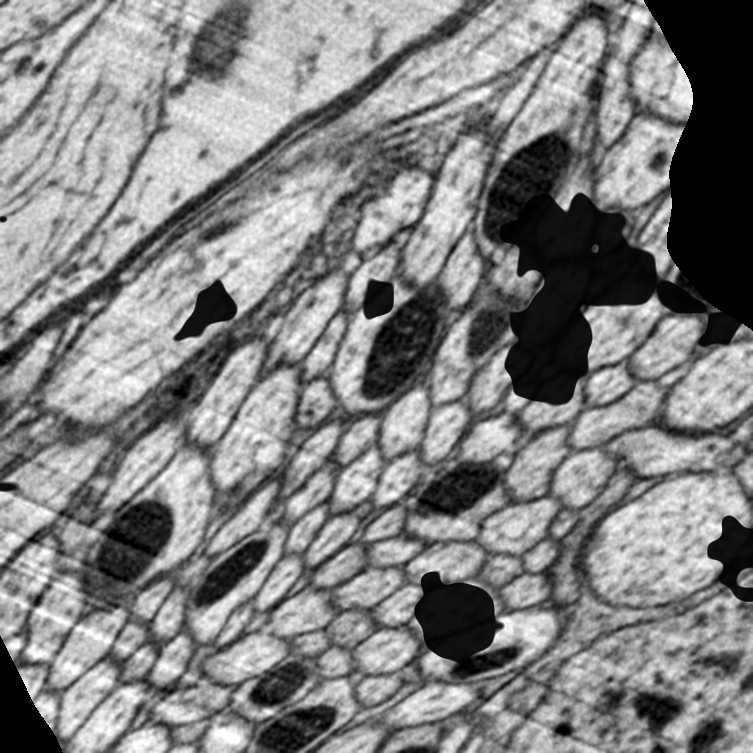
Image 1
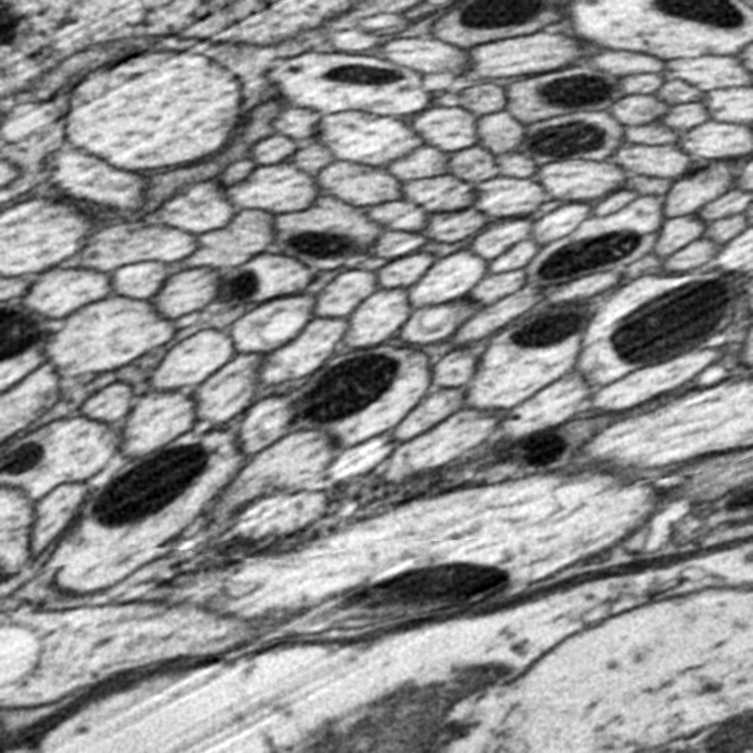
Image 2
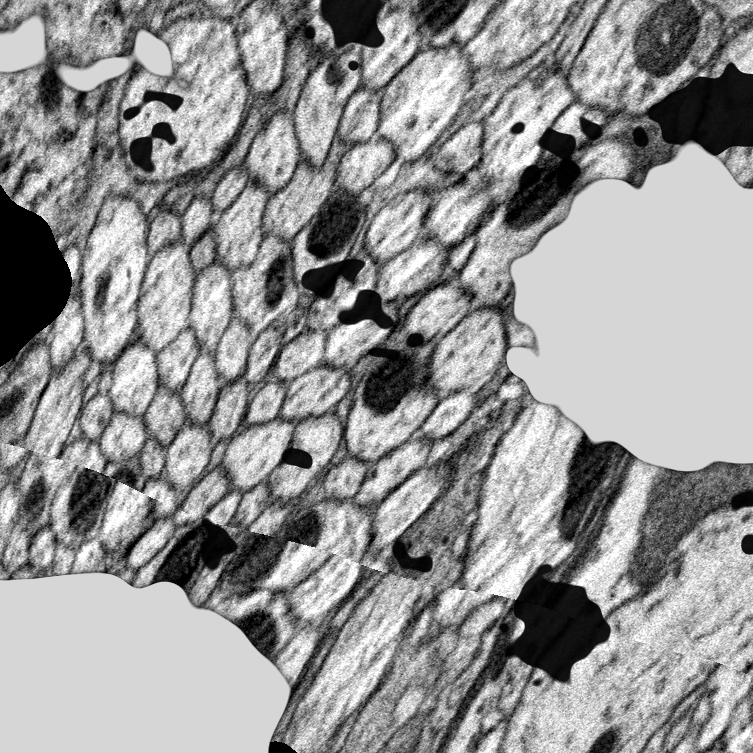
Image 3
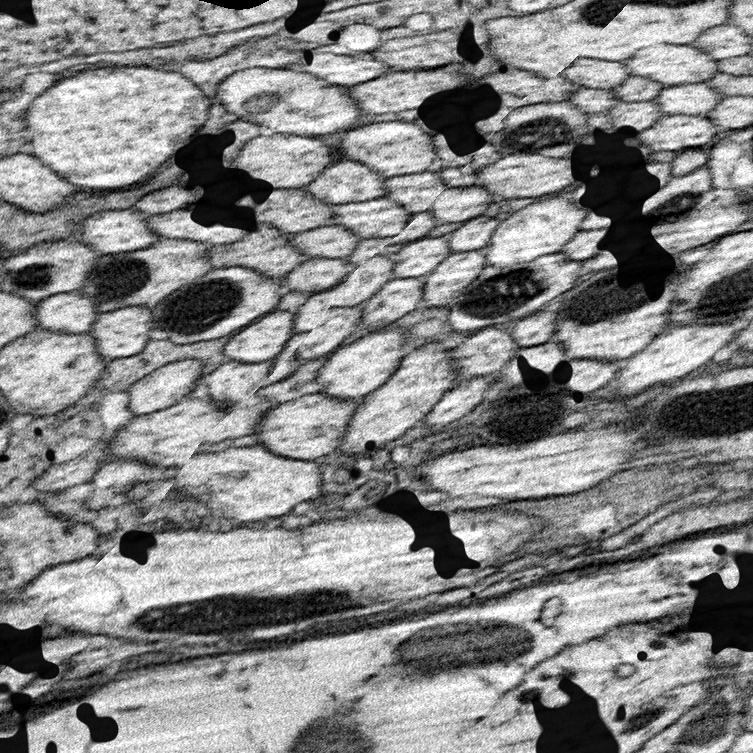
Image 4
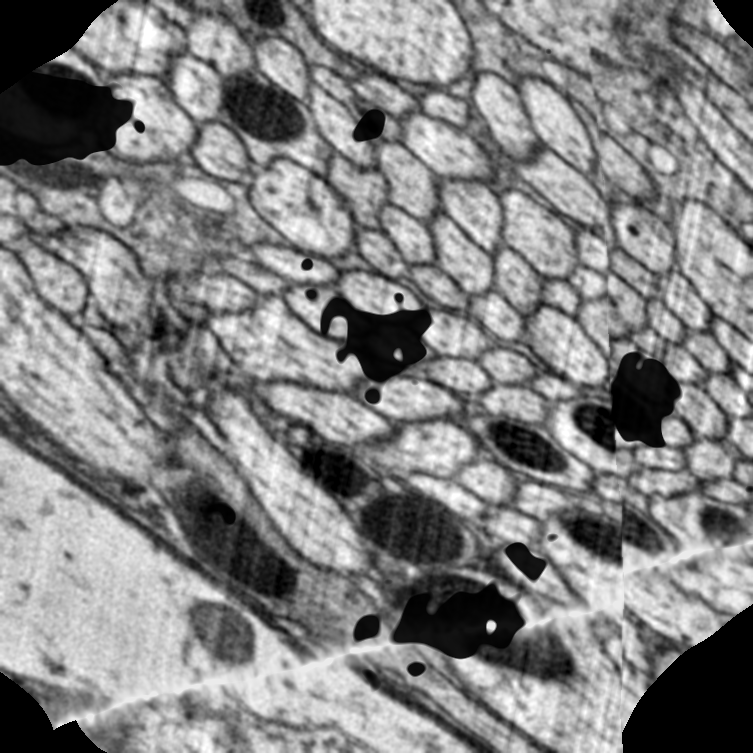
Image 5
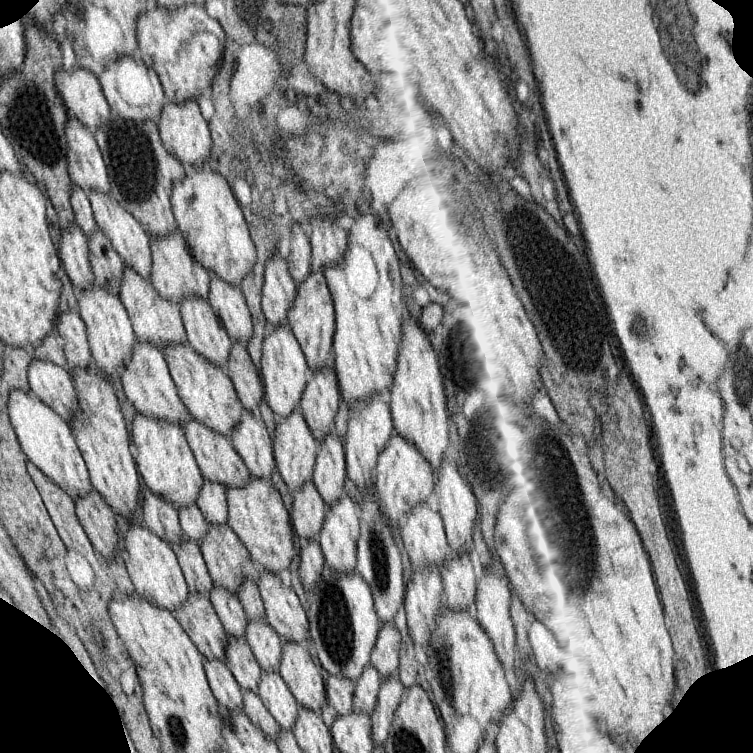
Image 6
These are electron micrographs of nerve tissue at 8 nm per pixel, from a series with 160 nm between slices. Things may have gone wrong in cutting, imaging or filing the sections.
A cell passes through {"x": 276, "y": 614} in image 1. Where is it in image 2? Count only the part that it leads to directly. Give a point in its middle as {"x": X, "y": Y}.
{"x": 501, "y": 198}

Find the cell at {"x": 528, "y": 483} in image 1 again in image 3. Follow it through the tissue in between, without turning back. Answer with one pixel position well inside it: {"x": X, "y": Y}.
{"x": 286, "y": 213}

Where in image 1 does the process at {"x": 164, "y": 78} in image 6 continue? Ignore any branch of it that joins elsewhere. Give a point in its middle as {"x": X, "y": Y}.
{"x": 611, "y": 328}

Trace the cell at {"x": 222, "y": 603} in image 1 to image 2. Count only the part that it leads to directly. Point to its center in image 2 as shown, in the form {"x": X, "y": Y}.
{"x": 602, "y": 245}

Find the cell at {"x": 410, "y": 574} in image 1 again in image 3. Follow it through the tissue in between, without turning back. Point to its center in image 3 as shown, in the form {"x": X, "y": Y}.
{"x": 211, "y": 312}

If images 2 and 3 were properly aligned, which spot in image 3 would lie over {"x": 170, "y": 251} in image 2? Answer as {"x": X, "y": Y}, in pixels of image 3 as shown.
{"x": 312, "y": 160}

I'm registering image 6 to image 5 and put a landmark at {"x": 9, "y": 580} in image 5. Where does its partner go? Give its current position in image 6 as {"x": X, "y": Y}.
{"x": 668, "y": 106}

